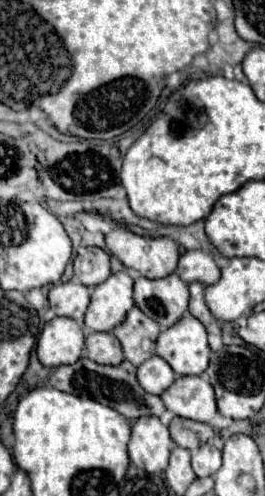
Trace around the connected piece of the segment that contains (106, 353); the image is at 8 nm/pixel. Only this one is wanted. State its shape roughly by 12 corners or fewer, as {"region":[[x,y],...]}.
{"region":[[90,333],[86,353],[92,361],[116,365],[124,359],[112,333]]}

